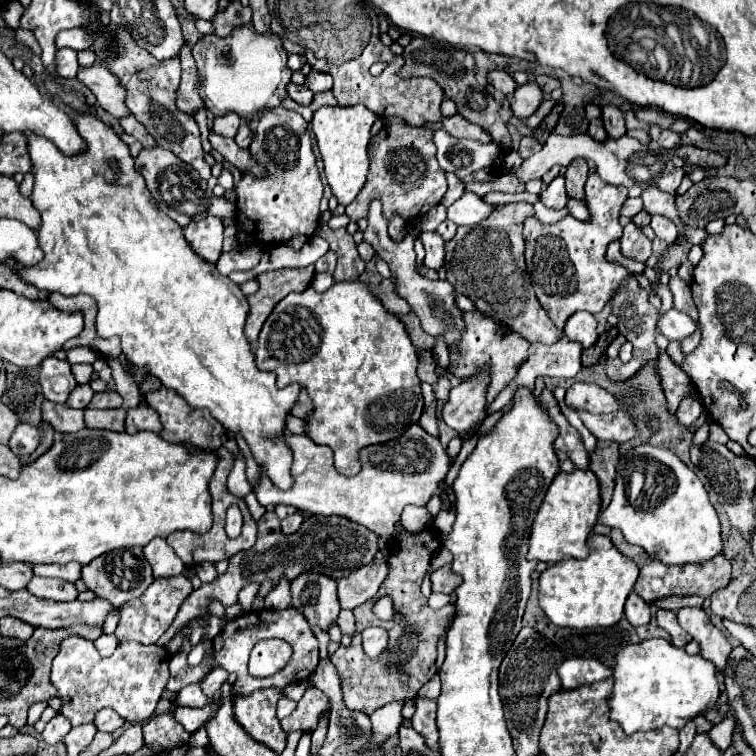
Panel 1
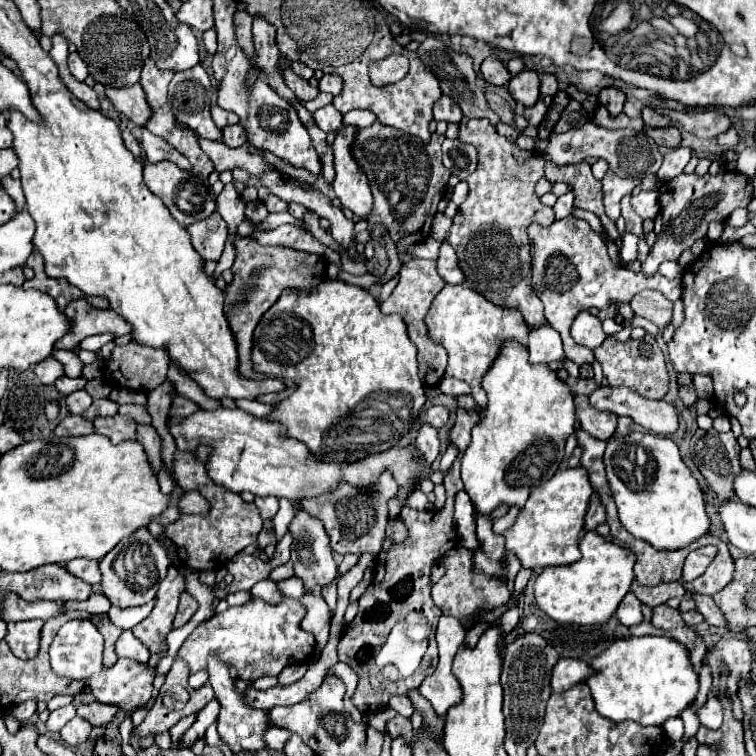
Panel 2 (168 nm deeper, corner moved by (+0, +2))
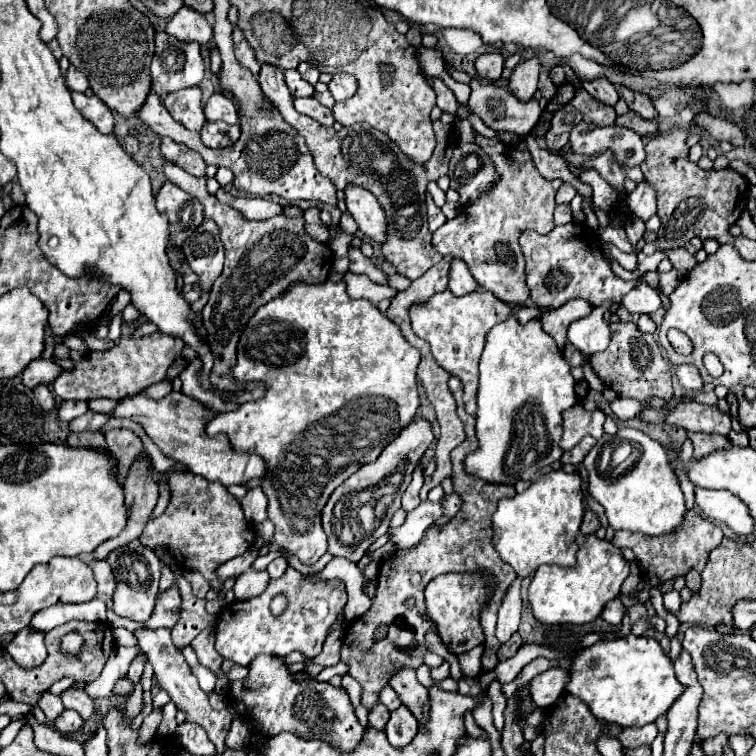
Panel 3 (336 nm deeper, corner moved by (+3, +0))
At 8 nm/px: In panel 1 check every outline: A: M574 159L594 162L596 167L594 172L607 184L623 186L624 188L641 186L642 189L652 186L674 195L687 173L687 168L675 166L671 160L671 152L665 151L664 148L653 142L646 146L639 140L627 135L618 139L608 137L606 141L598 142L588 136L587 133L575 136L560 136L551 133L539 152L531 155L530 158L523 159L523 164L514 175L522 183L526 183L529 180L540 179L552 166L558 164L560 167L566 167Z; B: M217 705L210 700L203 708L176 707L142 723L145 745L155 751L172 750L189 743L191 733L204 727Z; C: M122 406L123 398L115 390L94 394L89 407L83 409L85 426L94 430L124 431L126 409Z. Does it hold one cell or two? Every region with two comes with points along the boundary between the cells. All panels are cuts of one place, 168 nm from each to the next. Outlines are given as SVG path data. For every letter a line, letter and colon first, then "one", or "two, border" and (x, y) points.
A: one
B: two, border (171, 711), (173, 718), (190, 733)
C: two, border (87, 407), (101, 409), (121, 407)

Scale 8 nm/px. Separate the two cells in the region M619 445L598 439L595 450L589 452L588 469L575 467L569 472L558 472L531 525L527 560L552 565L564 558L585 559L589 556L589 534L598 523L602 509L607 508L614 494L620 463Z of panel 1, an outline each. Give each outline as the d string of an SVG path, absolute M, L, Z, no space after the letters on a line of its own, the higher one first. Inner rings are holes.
M597 440L597 447L589 452L589 467L599 480L601 509L611 502L620 463L619 445L615 442Z
M575 467L569 472L558 472L531 525L527 560L552 565L564 558L587 558L590 553L587 540L598 523L601 503L599 480L591 469Z

